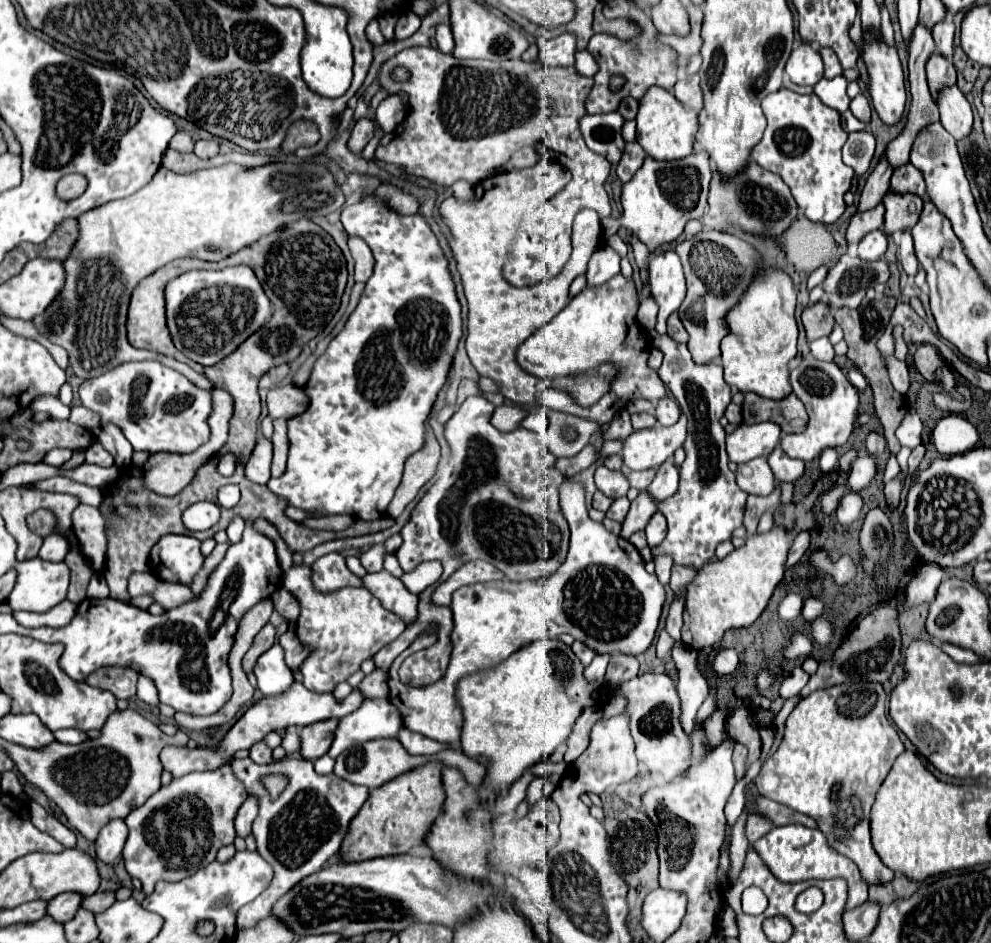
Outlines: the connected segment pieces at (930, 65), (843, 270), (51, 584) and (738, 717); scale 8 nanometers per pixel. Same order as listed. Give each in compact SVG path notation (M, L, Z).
M933 54L927 62L927 82L933 100L939 100L939 94L943 88L955 86L955 68L949 60L941 58L939 54Z
M843 254L839 262L829 270L823 288L833 310L841 306L857 308L869 288L875 284L887 284L889 278L891 272L885 260L865 262L859 256Z
M37 558L19 562L17 584L7 604L13 610L47 612L67 598L69 568L65 562L47 562Z
M737 708L725 722L725 732L729 738L741 742L747 746L749 756L745 762L745 768L749 768L759 756L761 756L761 738L759 728L753 724L753 718L747 708Z

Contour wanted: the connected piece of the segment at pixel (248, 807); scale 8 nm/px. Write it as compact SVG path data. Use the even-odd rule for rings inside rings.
M249 796L245 804L241 806L241 812L235 818L235 830L239 836L245 838L251 832L251 824L257 818L257 812L259 812L259 800L257 796Z

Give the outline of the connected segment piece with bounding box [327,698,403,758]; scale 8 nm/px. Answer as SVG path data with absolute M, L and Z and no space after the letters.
M387 698L365 700L359 710L339 720L335 740L327 754L331 758L337 758L353 744L361 744L375 738L397 738L401 728L401 716Z

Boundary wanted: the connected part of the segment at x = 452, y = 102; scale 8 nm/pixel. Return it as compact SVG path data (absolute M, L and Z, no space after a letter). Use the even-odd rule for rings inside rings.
M419 46L405 48L387 60L381 66L379 82L391 94L409 94L409 114L395 128L391 142L379 146L381 154L377 148L377 160L399 164L409 174L441 186L451 186L459 178L477 184L487 178L489 170L505 166L517 150L543 142L545 148L563 156L563 166L573 174L567 188L545 202L543 214L551 214L547 224L561 238L569 238L573 218L581 208L591 208L601 218L611 214L603 188L611 164L587 148L579 130L593 80L581 76L575 66L547 68L541 62L523 62L521 58L505 62L459 60L435 48ZM397 66L409 70L409 80L393 78Z

